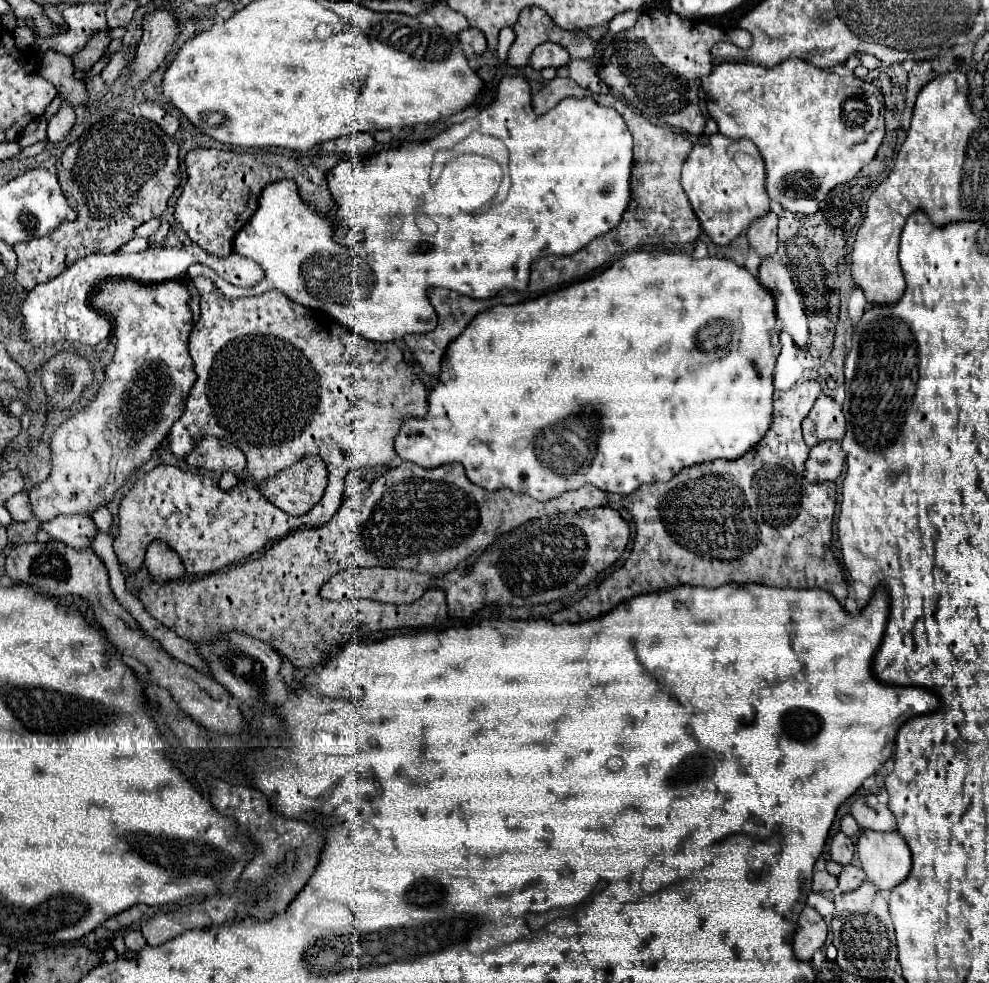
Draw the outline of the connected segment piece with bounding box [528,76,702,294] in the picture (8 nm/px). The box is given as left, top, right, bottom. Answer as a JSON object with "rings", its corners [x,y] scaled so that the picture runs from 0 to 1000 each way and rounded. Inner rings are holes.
{"rings":[[[566,77],[556,81],[540,98],[540,114],[550,116],[552,112],[560,110],[572,98],[599,98],[605,106],[623,110],[629,116],[629,120],[633,122],[633,126],[641,138],[641,171],[639,171],[639,179],[637,179],[639,201],[637,201],[637,208],[635,208],[627,228],[623,232],[619,232],[617,236],[613,236],[611,240],[601,242],[586,256],[582,256],[578,260],[570,260],[570,262],[552,260],[552,262],[542,264],[538,269],[538,281],[536,281],[536,291],[534,291],[536,299],[550,297],[552,293],[558,293],[558,291],[564,291],[564,289],[570,289],[576,285],[593,283],[601,275],[611,273],[613,267],[619,267],[623,260],[643,254],[645,250],[669,248],[673,244],[677,244],[681,248],[684,246],[694,248],[694,246],[702,246],[706,242],[706,238],[710,236],[708,224],[702,218],[702,214],[696,205],[696,199],[688,189],[688,171],[690,171],[692,161],[700,153],[700,144],[690,134],[657,126],[653,120],[649,120],[637,108],[633,108],[627,100],[621,100],[621,96],[597,96],[597,92],[584,87],[580,81],[566,79]]]}

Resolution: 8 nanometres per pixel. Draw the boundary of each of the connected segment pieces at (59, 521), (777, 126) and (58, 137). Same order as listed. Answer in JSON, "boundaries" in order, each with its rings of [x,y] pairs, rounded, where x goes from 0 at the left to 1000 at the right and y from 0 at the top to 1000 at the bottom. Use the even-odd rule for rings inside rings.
{"boundaries":[[[[57,525],[49,531],[42,531],[40,539],[47,539],[53,547],[71,553],[73,557],[89,557],[91,543],[95,543],[97,535],[89,525]]],[[[795,61],[783,69],[772,69],[772,67],[766,67],[766,65],[754,65],[754,63],[730,63],[726,67],[722,67],[720,75],[710,79],[710,87],[712,87],[712,94],[714,96],[714,109],[716,116],[726,124],[726,130],[732,138],[736,140],[742,140],[742,142],[748,142],[748,140],[756,140],[760,142],[772,165],[775,165],[775,193],[777,193],[777,199],[779,203],[785,203],[791,208],[791,212],[803,216],[803,218],[823,218],[827,214],[827,208],[835,201],[835,197],[847,189],[847,187],[853,187],[853,185],[859,185],[874,167],[878,167],[884,159],[886,159],[886,153],[888,149],[892,146],[892,140],[894,140],[894,128],[888,128],[890,124],[890,116],[892,116],[892,108],[894,108],[894,98],[892,94],[882,85],[882,83],[876,83],[868,77],[847,77],[845,73],[839,73],[839,71],[829,71],[829,69],[823,69],[819,65],[815,65],[813,61]]],[[[65,104],[63,110],[55,116],[55,120],[49,124],[49,142],[53,146],[59,146],[67,142],[73,130],[75,130],[75,112]]]]}

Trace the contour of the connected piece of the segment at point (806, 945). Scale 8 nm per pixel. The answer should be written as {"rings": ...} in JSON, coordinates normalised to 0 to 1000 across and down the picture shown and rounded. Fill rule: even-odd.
{"rings":[[[815,922],[807,934],[807,944],[803,950],[803,970],[809,979],[819,979],[823,968],[833,962],[835,946],[837,942],[831,932],[823,924]]]}

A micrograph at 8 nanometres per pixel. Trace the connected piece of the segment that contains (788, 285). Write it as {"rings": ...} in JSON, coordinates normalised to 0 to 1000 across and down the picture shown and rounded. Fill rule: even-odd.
{"rings":[[[781,260],[770,262],[766,285],[775,291],[785,303],[785,321],[791,326],[793,336],[801,342],[803,350],[815,354],[817,352],[817,332],[811,315],[809,299],[797,279],[797,273],[783,264]]]}

